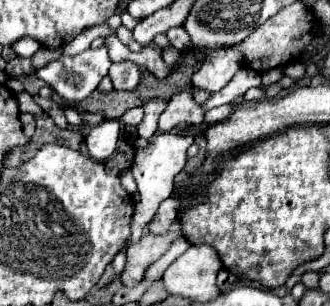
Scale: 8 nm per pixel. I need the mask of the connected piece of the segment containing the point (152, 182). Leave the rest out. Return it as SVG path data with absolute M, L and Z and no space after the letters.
M159 133L153 137L153 141L145 147L145 149L137 149L133 165L131 165L131 173L135 177L137 189L139 189L139 203L135 205L135 215L133 215L133 237L129 241L135 243L141 239L145 225L153 219L157 207L161 205L161 201L165 201L167 197L171 197L173 193L173 179L177 173L183 171L185 163L187 163L187 149L193 143L191 135L173 135L173 133Z

